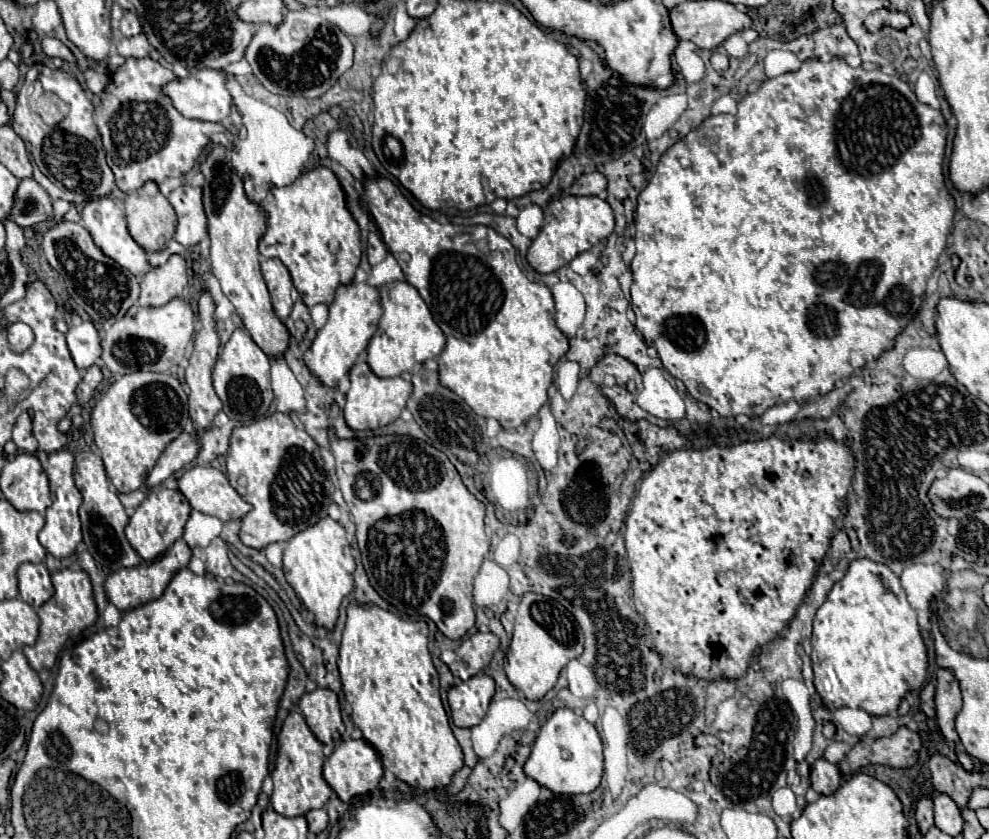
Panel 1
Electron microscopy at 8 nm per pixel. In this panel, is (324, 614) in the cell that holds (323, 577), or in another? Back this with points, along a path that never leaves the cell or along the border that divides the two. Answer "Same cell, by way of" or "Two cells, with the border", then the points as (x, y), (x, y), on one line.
Same cell, by way of (323, 602)

